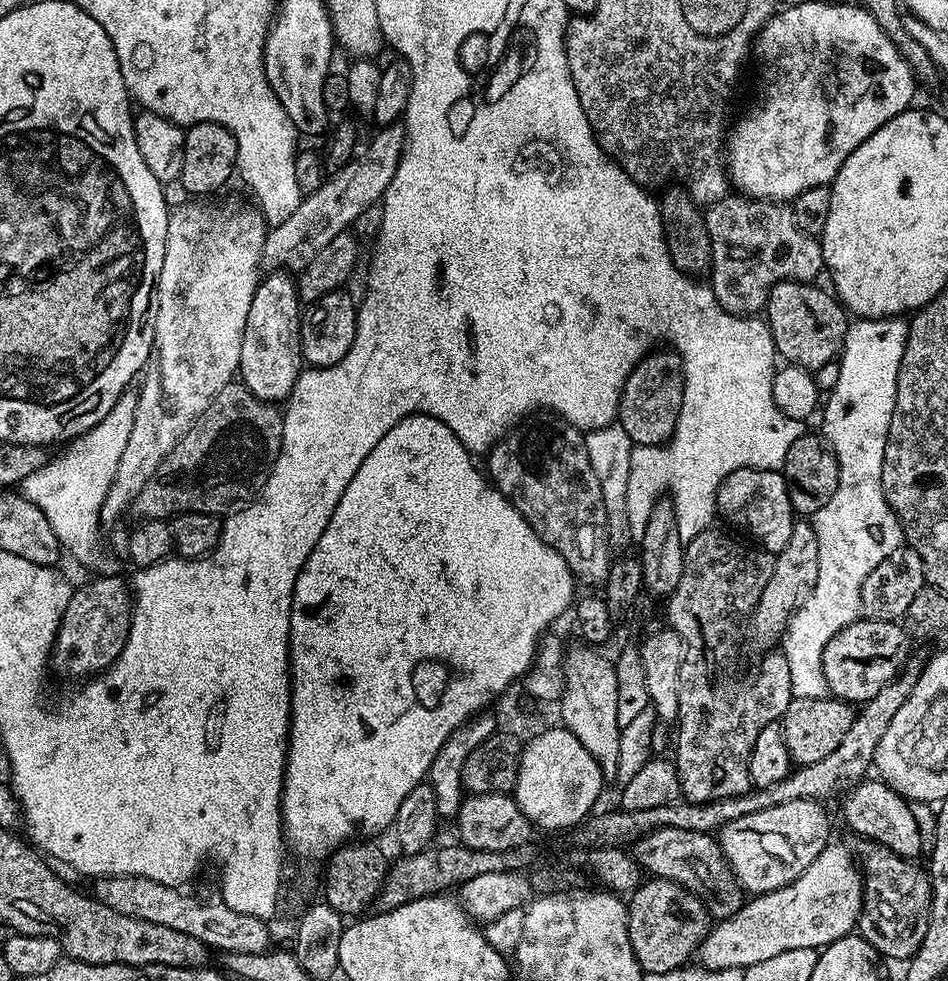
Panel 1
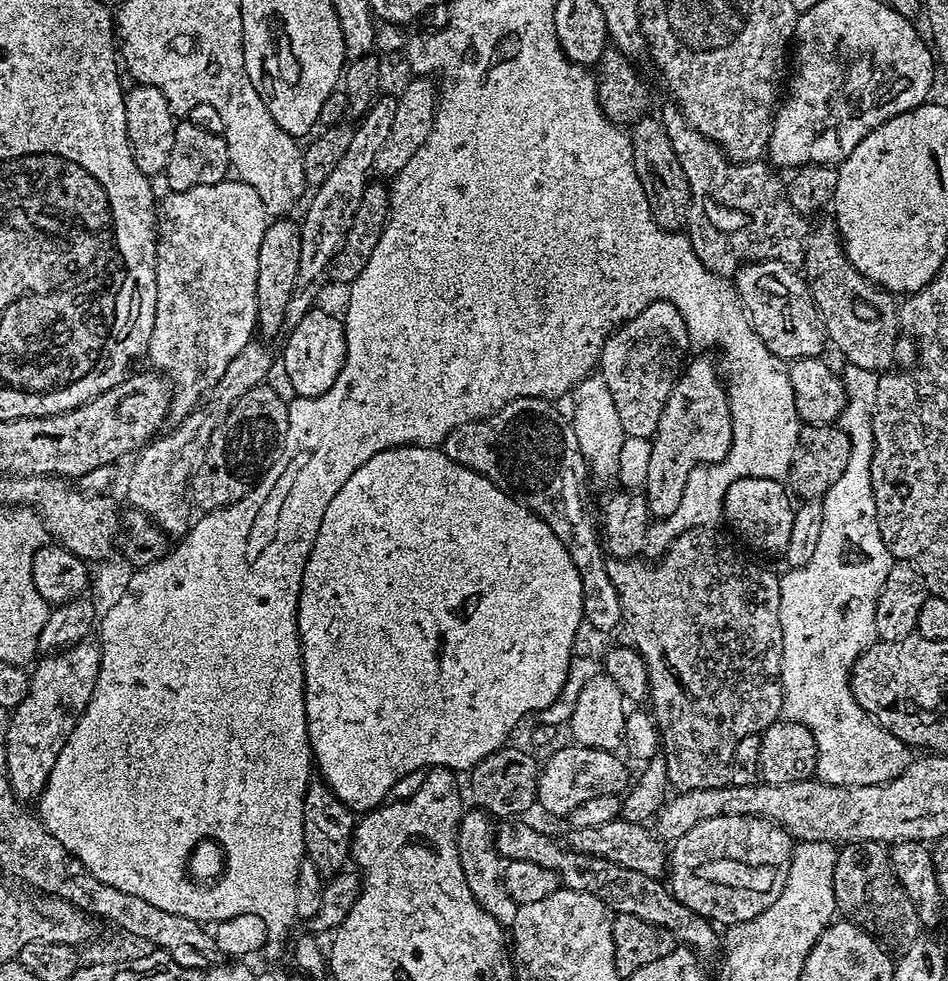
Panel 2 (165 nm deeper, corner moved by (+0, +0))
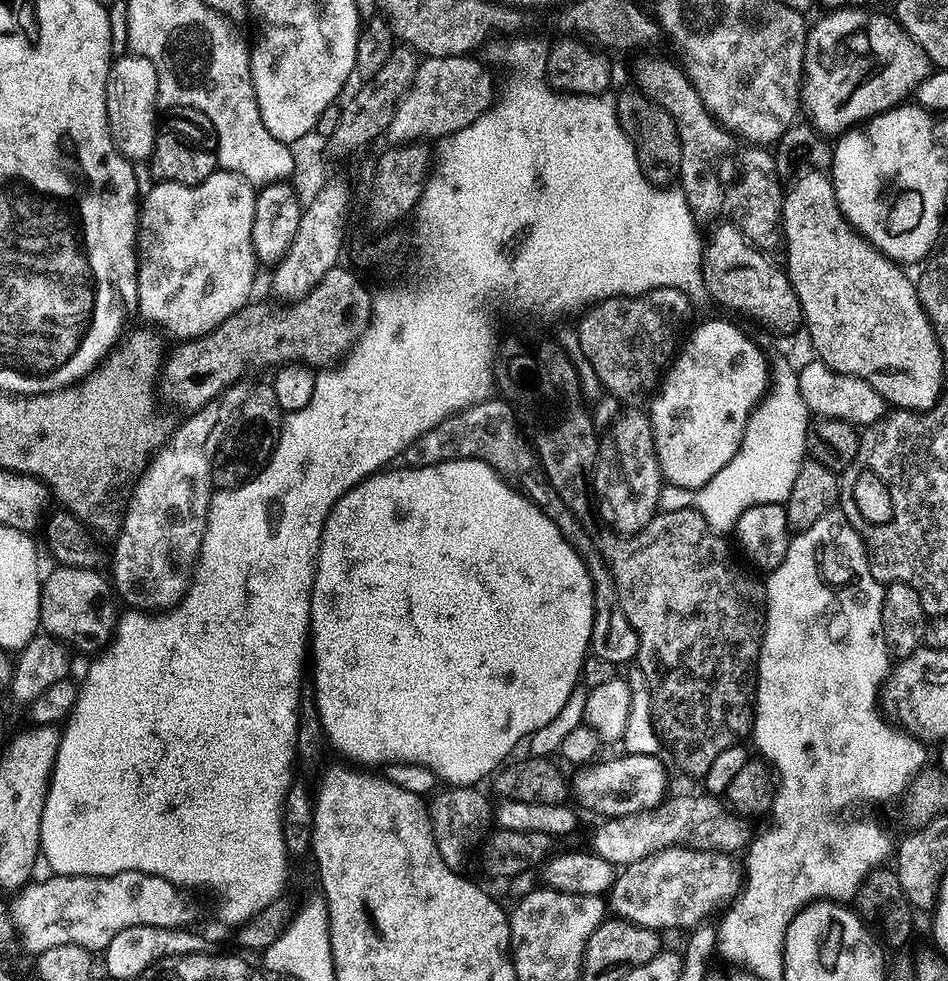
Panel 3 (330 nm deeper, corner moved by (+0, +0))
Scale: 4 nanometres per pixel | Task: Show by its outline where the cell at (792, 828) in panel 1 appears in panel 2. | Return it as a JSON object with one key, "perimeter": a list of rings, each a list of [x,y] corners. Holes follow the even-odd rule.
{"perimeter":[[[758,816],[710,818],[687,830],[671,845],[666,860],[666,883],[674,898],[678,898],[682,906],[690,906],[694,914],[702,914],[702,918],[720,926],[744,924],[770,907],[786,886],[794,847],[794,840],[788,835],[789,829]]]}

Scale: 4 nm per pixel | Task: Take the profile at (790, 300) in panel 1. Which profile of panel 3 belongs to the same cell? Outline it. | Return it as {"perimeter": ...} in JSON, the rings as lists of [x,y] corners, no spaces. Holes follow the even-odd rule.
{"perimeter":[[[724,222],[716,230],[712,241],[706,244],[706,272],[717,298],[726,307],[757,320],[772,332],[792,332],[796,327],[800,328],[804,312],[785,269],[775,268],[761,249],[744,239],[744,233],[735,224]]]}

